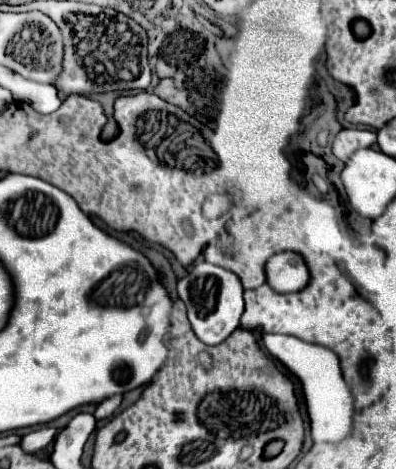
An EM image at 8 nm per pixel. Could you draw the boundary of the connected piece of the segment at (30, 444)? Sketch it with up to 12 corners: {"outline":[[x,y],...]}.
{"outline":[[53,427],[27,433],[21,439],[25,453],[41,451],[55,437]]}

